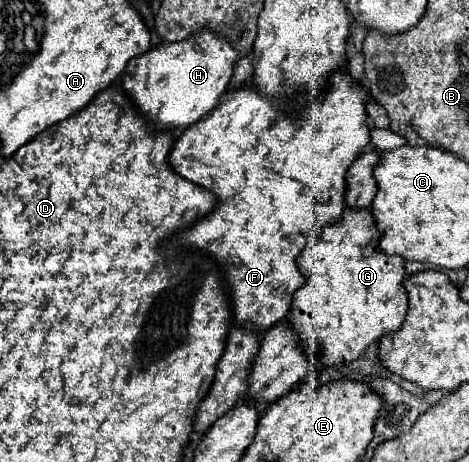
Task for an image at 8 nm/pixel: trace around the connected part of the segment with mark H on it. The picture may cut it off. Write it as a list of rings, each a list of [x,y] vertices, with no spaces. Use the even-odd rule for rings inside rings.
[[[202,32],[202,36],[190,36],[190,40],[174,44],[162,42],[132,58],[120,78],[120,86],[158,130],[184,130],[216,108],[218,98],[228,88],[236,60],[238,52],[230,48],[224,36]]]

